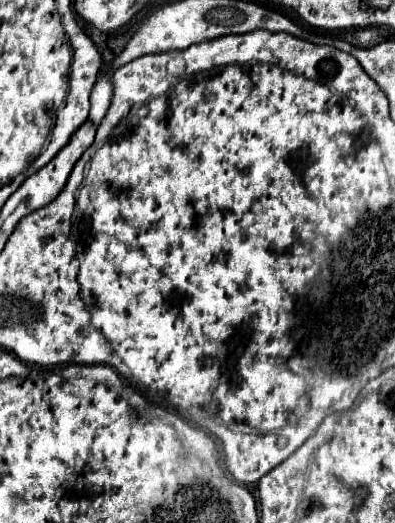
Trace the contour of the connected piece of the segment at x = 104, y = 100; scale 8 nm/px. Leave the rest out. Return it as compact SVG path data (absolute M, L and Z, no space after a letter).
M99 79L93 87L93 93L91 93L91 113L89 117L99 125L101 119L105 117L109 105L111 105L111 95L113 95L113 85L111 85L111 79Z

